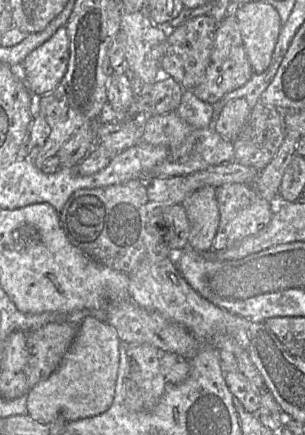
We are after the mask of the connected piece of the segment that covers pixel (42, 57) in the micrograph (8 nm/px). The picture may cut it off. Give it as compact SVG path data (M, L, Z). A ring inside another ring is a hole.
M65 26L34 49L21 63L28 90L32 94L48 95L59 85L69 61L69 42Z

